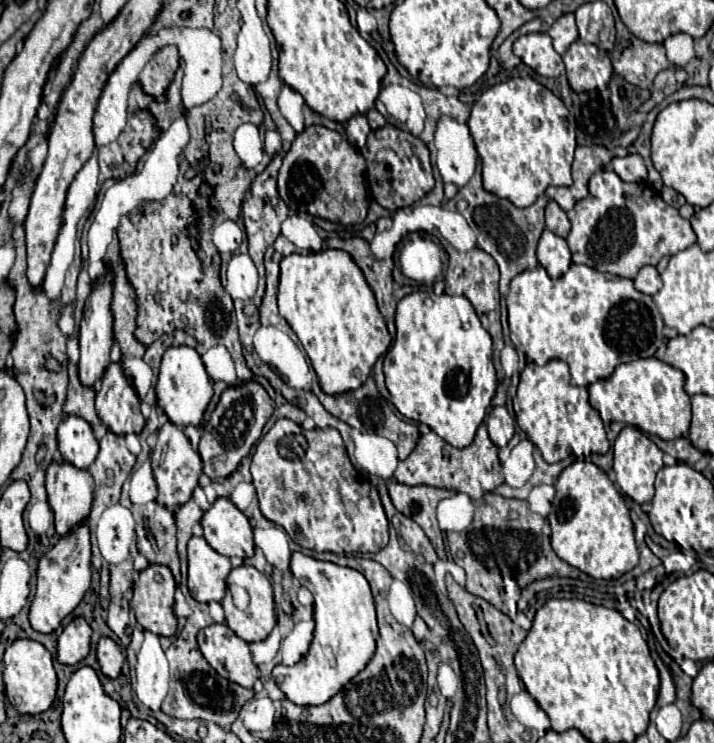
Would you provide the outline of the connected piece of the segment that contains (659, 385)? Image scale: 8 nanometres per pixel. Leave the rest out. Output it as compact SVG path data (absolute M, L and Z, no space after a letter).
M648 357L618 365L608 379L592 383L588 391L590 405L600 411L602 419L634 425L660 439L688 437L690 397L684 391L684 373L660 359Z

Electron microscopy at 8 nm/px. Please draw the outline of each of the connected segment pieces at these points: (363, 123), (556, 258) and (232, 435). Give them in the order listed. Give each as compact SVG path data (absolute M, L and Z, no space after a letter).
M354 115L354 117L346 123L346 137L348 137L348 141L350 141L354 147L358 147L358 149L362 149L362 147L366 145L368 133L370 133L370 125L368 125L366 115Z
M544 229L542 237L540 237L536 257L538 257L538 263L548 271L548 275L552 279L564 275L572 263L566 239L558 237L556 233L552 233L548 229Z
M248 381L240 387L228 387L222 393L220 403L216 405L216 409L206 425L208 433L202 435L200 447L198 447L198 453L204 461L204 473L210 479L226 479L230 473L234 473L238 463L250 453L252 445L260 439L262 427L270 419L272 409L274 409L274 401L254 381Z

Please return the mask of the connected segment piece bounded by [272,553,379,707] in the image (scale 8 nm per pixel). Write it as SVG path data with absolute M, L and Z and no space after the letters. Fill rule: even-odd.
M292 553L290 571L300 585L310 589L314 595L316 631L304 663L296 663L292 667L276 665L272 677L292 703L304 707L322 705L332 699L352 677L356 677L376 651L379 630L374 598L366 577L350 567L318 561L304 553ZM328 649L332 651L336 663L328 663Z

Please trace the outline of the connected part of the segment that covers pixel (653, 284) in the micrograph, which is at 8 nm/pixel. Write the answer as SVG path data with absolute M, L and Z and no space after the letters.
M644 265L638 273L638 277L634 279L634 285L640 293L646 293L646 295L656 295L660 289L662 289L662 281L660 281L660 275L656 271L656 267L652 265Z

